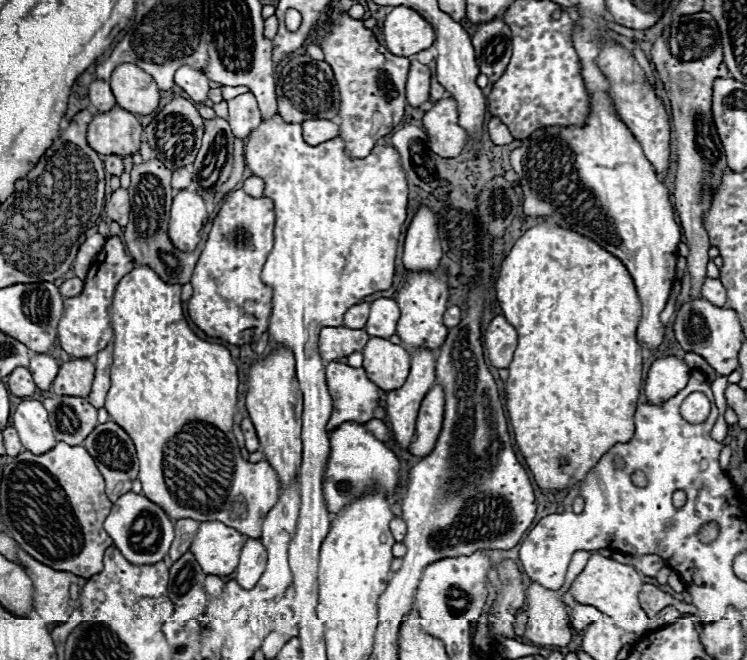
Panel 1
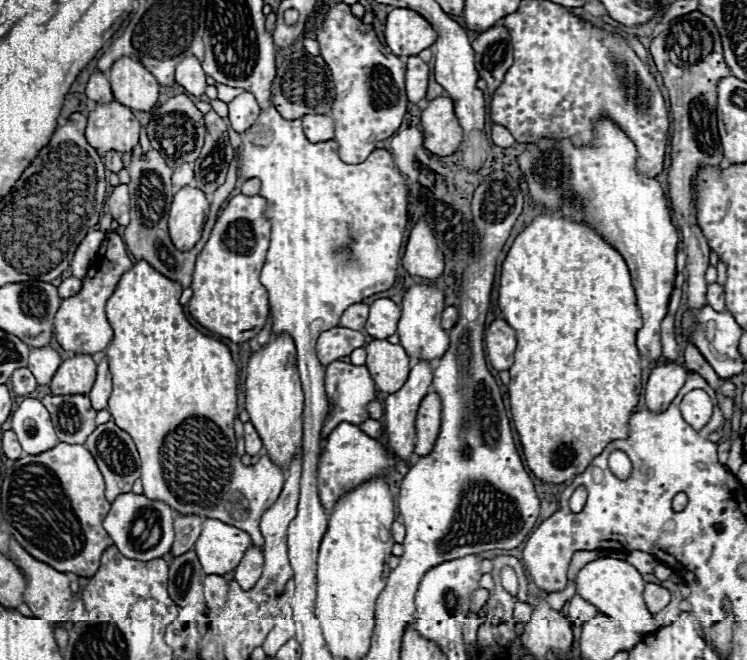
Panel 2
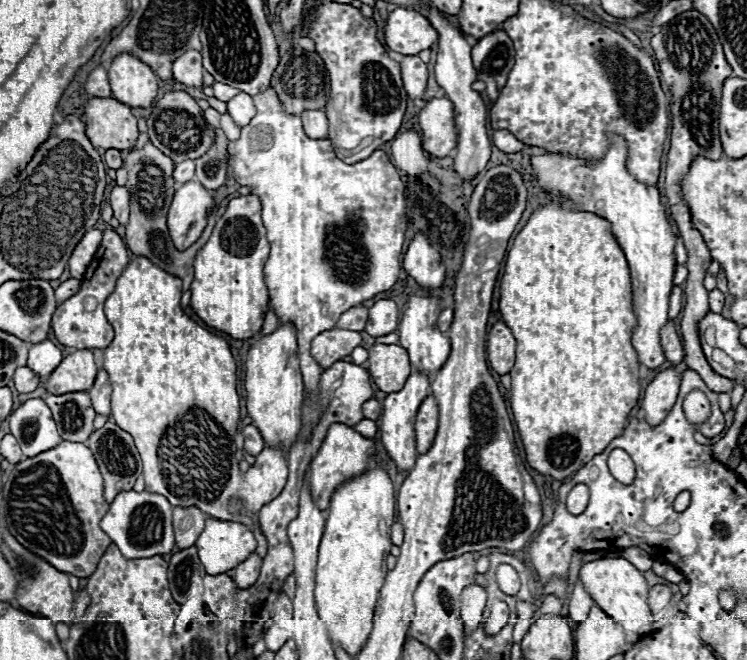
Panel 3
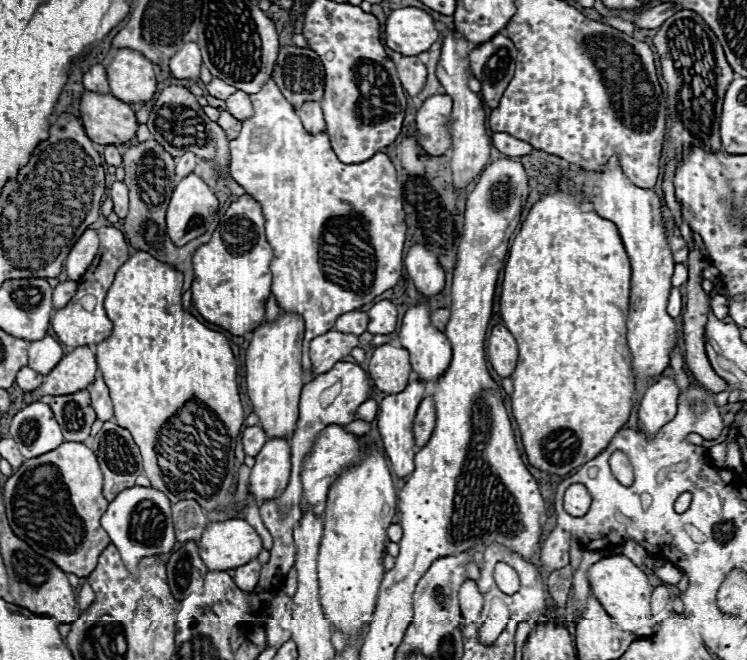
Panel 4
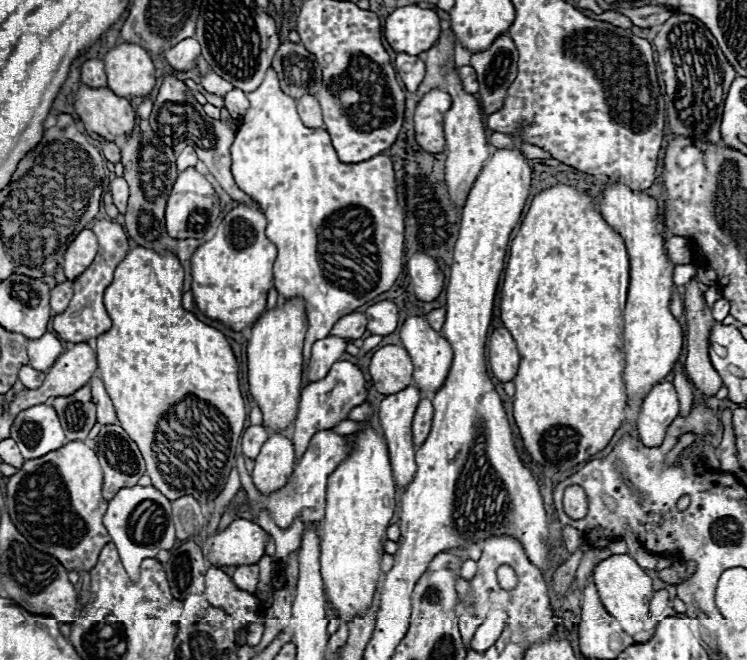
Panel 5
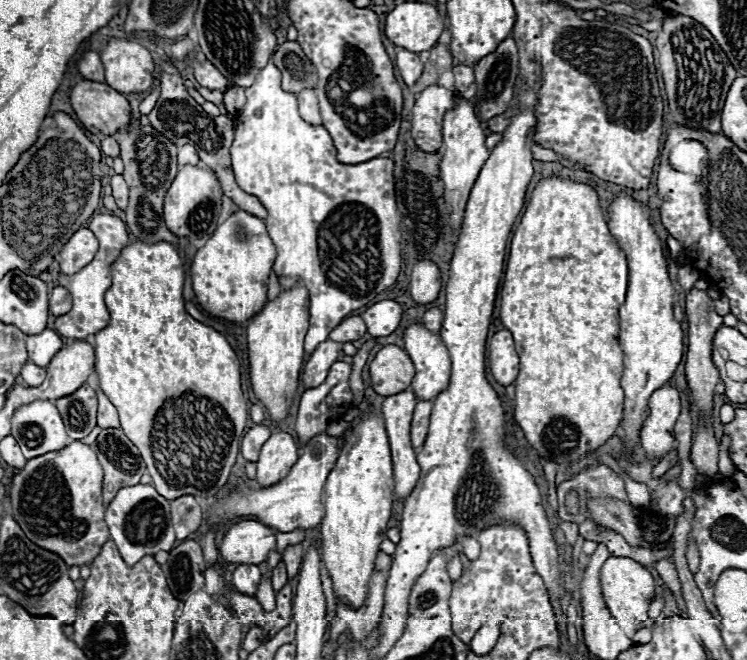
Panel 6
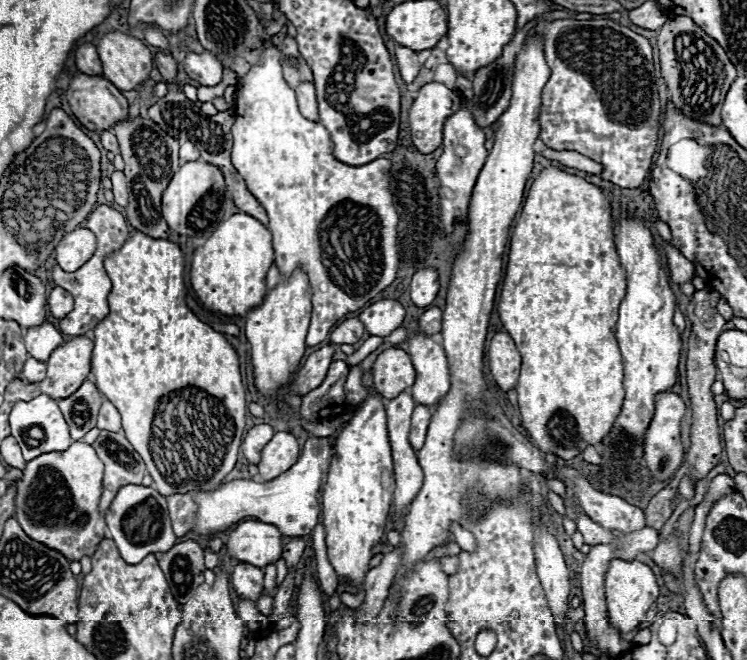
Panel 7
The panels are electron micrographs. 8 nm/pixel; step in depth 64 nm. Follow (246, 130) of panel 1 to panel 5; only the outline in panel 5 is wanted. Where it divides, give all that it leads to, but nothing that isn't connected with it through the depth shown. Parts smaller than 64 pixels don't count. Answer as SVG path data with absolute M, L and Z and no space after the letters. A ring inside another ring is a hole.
M234 88L232 92L228 92L224 96L224 102L226 102L226 110L236 120L240 120L248 112L248 108L250 108L250 102L248 102L246 94L242 90L238 90L238 88Z

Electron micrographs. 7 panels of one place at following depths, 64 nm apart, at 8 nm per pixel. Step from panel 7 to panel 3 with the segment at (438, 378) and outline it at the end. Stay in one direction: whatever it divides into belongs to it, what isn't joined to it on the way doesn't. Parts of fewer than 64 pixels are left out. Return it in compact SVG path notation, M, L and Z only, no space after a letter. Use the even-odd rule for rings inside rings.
M424 294L424 296L410 296L402 314L402 320L398 324L398 334L400 334L400 346L408 350L410 354L410 362L414 364L414 368L426 372L426 374L434 374L438 372L438 368L442 368L442 364L446 362L448 354L450 354L450 340L436 328L436 320L438 320L438 298L432 294Z

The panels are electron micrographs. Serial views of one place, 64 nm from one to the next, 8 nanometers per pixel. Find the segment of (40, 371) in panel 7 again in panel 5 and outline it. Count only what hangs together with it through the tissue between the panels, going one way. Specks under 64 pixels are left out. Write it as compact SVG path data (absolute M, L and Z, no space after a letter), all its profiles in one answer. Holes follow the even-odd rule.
M24 366L24 368L20 370L20 374L18 374L18 380L22 382L24 388L34 390L34 388L38 388L38 384L42 384L42 380L44 380L44 372L38 372L38 370L30 368L30 366Z

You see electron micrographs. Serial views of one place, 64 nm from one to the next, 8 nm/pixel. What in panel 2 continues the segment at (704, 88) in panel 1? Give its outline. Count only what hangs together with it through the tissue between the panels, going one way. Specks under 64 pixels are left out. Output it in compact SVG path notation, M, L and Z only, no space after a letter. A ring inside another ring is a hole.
M690 12L684 16L674 18L664 32L660 32L652 44L650 54L656 62L658 72L662 74L664 86L670 96L670 112L674 122L674 134L672 134L672 162L668 170L668 196L670 196L670 208L674 212L674 218L678 220L682 242L686 244L688 254L688 306L700 308L706 304L706 268L708 268L708 256L710 246L698 228L696 220L696 174L702 166L722 166L724 154L722 144L718 138L716 128L716 84L720 78L730 76L730 70L722 56L722 44L720 34L714 22L700 14Z

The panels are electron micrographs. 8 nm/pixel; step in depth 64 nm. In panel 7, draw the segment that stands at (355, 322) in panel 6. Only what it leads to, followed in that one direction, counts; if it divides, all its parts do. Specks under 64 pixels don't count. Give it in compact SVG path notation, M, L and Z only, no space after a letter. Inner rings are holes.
M348 318L332 330L330 340L334 344L354 344L362 338L362 334L364 334L364 324L358 318Z

